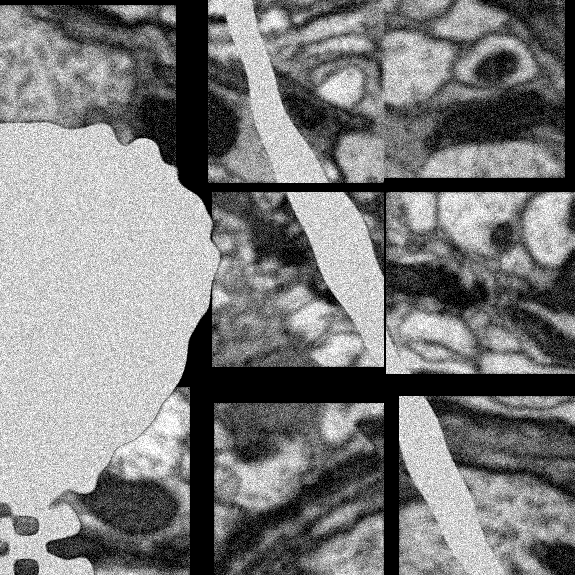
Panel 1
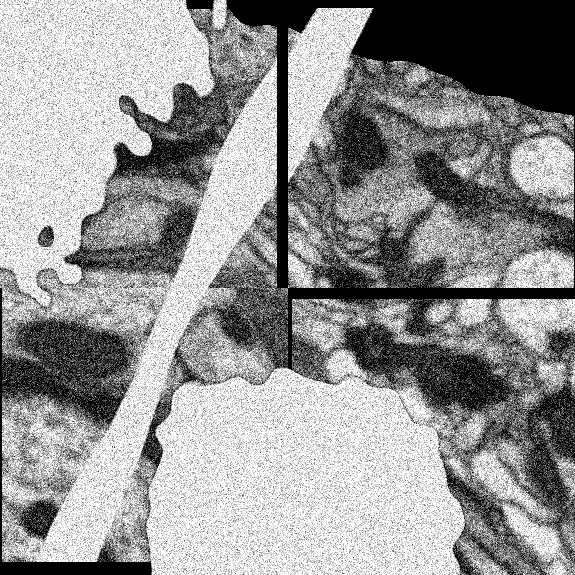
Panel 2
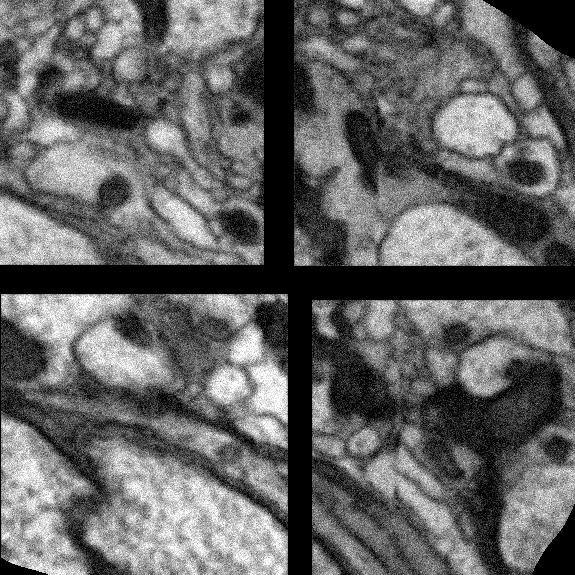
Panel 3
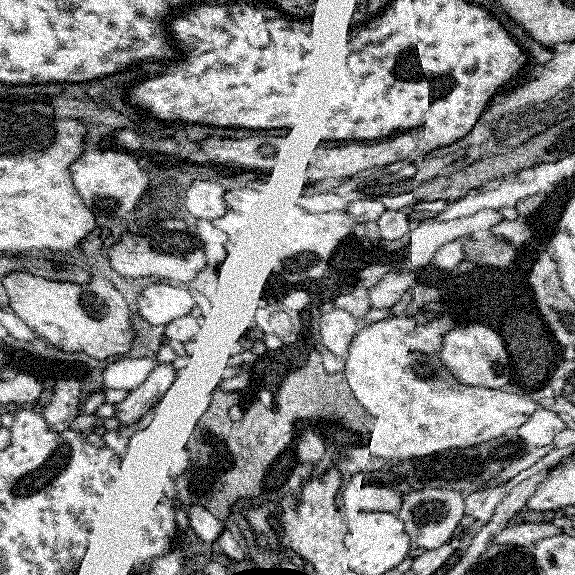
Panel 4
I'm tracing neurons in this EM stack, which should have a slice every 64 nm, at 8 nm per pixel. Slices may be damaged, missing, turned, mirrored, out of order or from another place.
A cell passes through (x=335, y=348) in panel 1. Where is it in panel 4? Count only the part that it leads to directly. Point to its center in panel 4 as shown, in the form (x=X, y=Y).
(x=203, y=197)

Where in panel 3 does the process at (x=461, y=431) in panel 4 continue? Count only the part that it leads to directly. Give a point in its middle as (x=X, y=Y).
(x=436, y=258)

